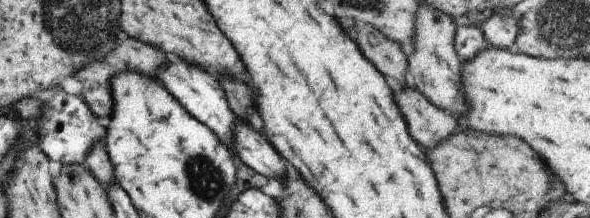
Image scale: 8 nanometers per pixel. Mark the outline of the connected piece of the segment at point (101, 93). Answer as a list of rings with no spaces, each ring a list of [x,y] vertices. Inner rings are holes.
[[[121,38],[115,42],[115,46],[110,48],[99,60],[89,61],[83,65],[79,70],[74,72],[74,77],[81,82],[81,98],[87,105],[87,108],[95,116],[109,116],[112,107],[110,88],[108,87],[108,80],[116,72],[119,71],[137,71],[143,73],[145,76],[155,78],[154,70],[159,65],[164,65],[167,62],[165,56],[157,50],[153,50],[147,44],[141,44],[139,40],[133,38]]]

